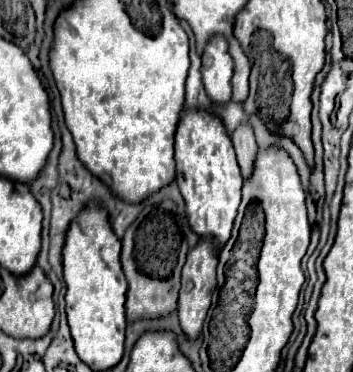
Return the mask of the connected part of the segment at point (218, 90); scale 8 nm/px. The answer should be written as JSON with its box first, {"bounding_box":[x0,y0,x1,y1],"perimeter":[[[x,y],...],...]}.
{"bounding_box":[200,34,232,104],"perimeter":[[[220,34],[208,40],[208,46],[202,52],[200,72],[212,102],[226,104],[232,98],[232,56],[228,54],[228,40],[220,38]]]}

